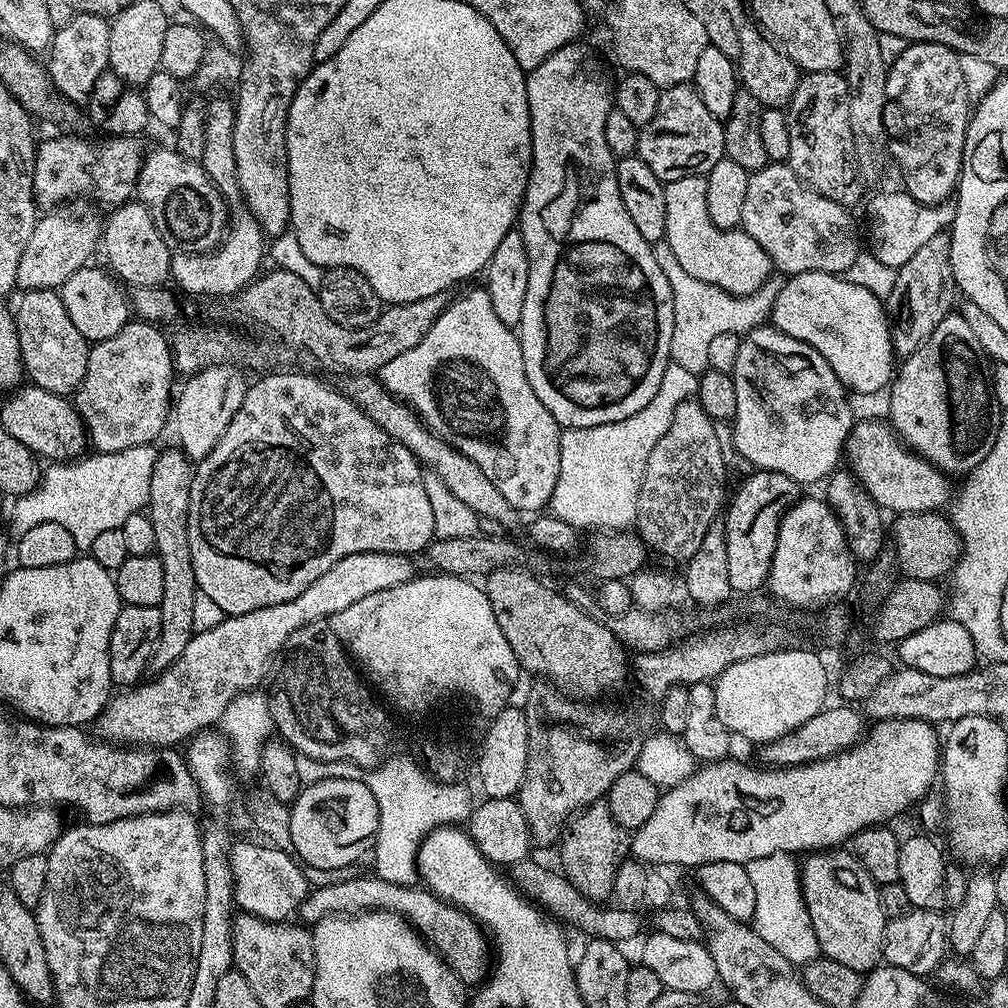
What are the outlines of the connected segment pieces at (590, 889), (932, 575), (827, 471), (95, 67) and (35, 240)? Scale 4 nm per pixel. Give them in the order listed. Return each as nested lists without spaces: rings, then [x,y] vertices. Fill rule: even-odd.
[[[604,802],[588,805],[568,821],[568,826],[558,841],[558,849],[560,848],[558,868],[586,899],[604,902],[613,895],[616,869],[622,856],[620,835],[622,829]]]
[[[939,511],[905,512],[897,515],[890,524],[890,540],[896,543],[894,560],[904,571],[907,579],[939,581],[939,576],[947,577],[960,561],[962,541],[959,532],[953,526],[951,519]]]
[[[774,326],[755,327],[741,339],[738,362],[734,362],[730,375],[738,393],[738,410],[730,422],[732,444],[746,463],[753,464],[751,467],[761,472],[786,474],[786,478],[801,486],[827,481],[837,471],[839,464],[836,463],[839,460],[841,463],[845,455],[854,415],[844,384],[814,346],[790,338],[790,334]]]
[[[76,12],[70,18],[70,22],[66,22],[66,26],[53,31],[52,43],[46,52],[48,77],[52,79],[52,84],[57,91],[77,106],[87,101],[98,78],[109,71],[110,30],[108,25],[109,21],[103,16]]]
[[[76,202],[63,210],[52,210],[41,215],[34,226],[34,234],[30,234],[30,242],[26,245],[26,251],[18,262],[18,278],[16,279],[17,289],[29,292],[30,290],[46,290],[51,288],[58,290],[78,270],[89,267],[92,255],[97,255],[98,245],[102,240],[102,220],[96,217],[97,209],[84,202]]]

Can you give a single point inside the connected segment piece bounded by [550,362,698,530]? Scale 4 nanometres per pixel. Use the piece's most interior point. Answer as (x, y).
(601, 467)

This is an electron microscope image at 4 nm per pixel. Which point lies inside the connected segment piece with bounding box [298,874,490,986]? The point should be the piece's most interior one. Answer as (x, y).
(458, 937)

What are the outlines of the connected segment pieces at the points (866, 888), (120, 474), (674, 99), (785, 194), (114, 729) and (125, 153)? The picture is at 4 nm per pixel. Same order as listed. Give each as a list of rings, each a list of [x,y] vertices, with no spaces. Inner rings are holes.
[[[821,850],[805,855],[801,865],[801,888],[810,920],[814,922],[814,934],[818,934],[818,946],[827,959],[842,962],[842,966],[850,966],[850,970],[861,974],[881,967],[886,917],[880,889],[851,851]]]
[[[143,444],[121,452],[88,454],[71,461],[72,480],[64,484],[60,476],[52,476],[49,480],[47,477],[42,486],[11,501],[13,533],[30,530],[38,526],[38,522],[58,522],[58,526],[72,530],[77,549],[91,549],[98,534],[120,529],[130,514],[147,509],[150,478],[158,455],[154,449],[152,444]]]
[[[691,83],[665,88],[660,93],[654,118],[640,128],[636,155],[665,182],[687,176],[707,176],[724,155],[724,125],[706,110],[706,102],[696,93]]]
[[[770,162],[762,170],[751,173],[746,186],[746,198],[742,205],[740,228],[772,259],[772,267],[777,273],[797,276],[803,272],[835,272],[844,274],[854,264],[862,251],[862,232],[852,221],[853,213],[838,202],[830,202],[822,194],[802,183],[798,174],[784,162]]]
[[[389,552],[350,554],[350,558],[334,562],[334,566],[330,566],[330,570],[322,574],[322,578],[310,582],[310,586],[306,586],[306,590],[302,590],[298,598],[290,598],[290,602],[278,602],[278,606],[262,606],[262,610],[250,610],[250,614],[224,616],[213,628],[208,628],[205,632],[197,631],[190,638],[190,642],[186,642],[186,650],[178,654],[176,661],[165,672],[152,678],[156,680],[150,681],[149,684],[141,682],[127,690],[117,691],[109,699],[108,705],[94,721],[99,739],[115,742],[121,746],[167,748],[183,745],[197,732],[219,725],[226,706],[230,706],[230,702],[234,702],[236,696],[261,687],[262,681],[269,675],[270,665],[280,655],[284,643],[290,638],[290,634],[294,634],[294,630],[300,630],[307,624],[327,621],[334,614],[346,610],[346,606],[354,606],[354,602],[359,602],[361,598],[378,594],[378,590],[390,590],[394,586],[402,586],[417,575],[418,569],[412,565],[412,561],[411,555],[403,556]]]
[[[56,136],[37,147],[34,194],[41,209],[52,210],[81,198],[97,200],[92,202],[107,206],[119,206],[133,199],[136,179],[140,176],[136,164],[143,166],[146,152],[136,152],[136,160],[132,160],[132,148],[136,148],[136,144],[132,144],[134,136],[100,139],[104,140],[88,141],[80,136]]]

